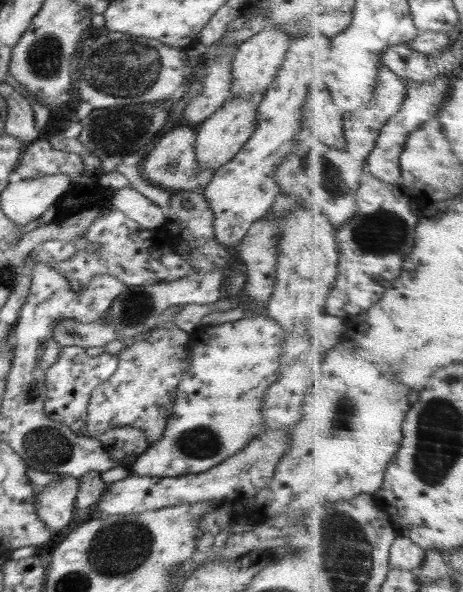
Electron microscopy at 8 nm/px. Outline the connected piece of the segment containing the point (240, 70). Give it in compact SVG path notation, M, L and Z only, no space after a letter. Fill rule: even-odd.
M271 25L240 43L232 59L231 97L263 96L277 79L291 41L292 38L281 28Z

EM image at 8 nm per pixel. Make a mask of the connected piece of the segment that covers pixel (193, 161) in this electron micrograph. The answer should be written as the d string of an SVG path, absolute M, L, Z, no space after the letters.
M178 124L172 129L162 133L158 140L145 151L145 157L139 165L142 178L150 184L162 188L169 193L176 191L187 191L205 186L215 175L217 168L202 169L195 155L196 129L190 125Z

